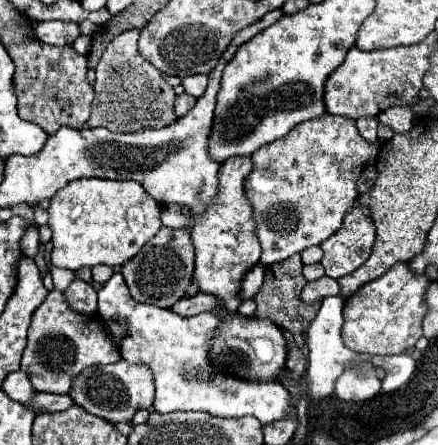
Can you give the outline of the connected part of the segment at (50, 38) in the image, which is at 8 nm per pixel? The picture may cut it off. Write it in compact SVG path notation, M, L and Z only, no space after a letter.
M38 22L32 28L32 38L52 46L72 46L80 36L80 28L74 22Z

